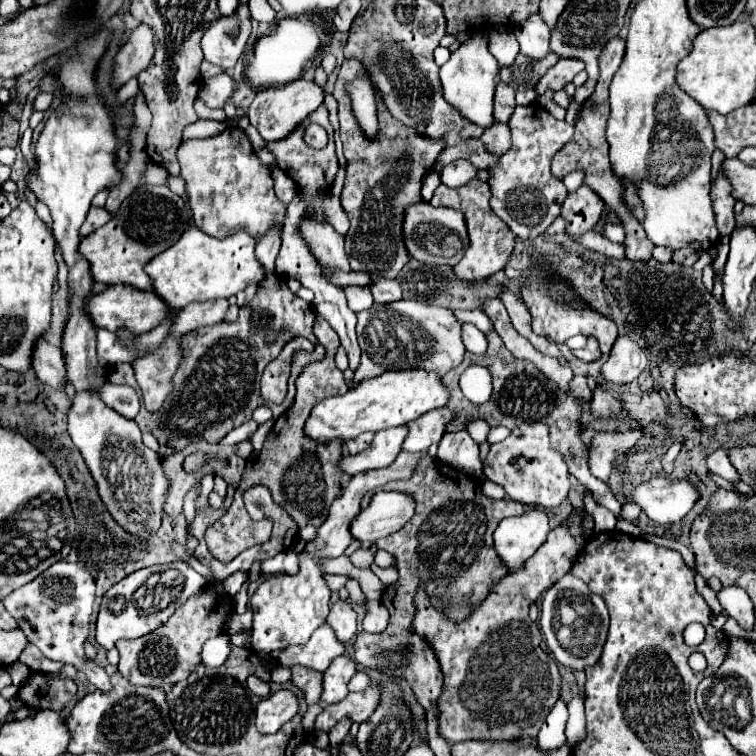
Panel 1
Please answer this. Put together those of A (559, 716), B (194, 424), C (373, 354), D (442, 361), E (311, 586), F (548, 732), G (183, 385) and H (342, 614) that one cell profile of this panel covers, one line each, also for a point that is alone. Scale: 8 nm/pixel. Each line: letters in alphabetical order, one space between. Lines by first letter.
A F
B G
C D
E
H

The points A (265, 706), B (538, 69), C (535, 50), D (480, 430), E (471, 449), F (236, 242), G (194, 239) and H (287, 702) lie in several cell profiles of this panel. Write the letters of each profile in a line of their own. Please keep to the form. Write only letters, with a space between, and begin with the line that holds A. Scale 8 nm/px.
A H
B
C
D
E
F G

